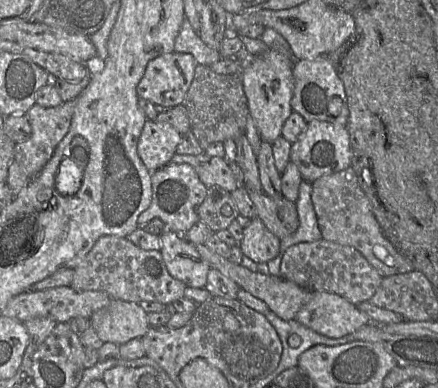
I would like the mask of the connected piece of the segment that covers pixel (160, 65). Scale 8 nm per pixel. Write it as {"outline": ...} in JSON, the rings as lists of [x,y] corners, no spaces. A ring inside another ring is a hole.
{"outline":[[[176,51],[150,60],[137,85],[139,98],[167,108],[182,105],[197,65],[192,54]]]}

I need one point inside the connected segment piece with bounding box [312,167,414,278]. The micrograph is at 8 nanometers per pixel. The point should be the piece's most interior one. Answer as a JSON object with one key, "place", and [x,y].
{"place":[344,213]}

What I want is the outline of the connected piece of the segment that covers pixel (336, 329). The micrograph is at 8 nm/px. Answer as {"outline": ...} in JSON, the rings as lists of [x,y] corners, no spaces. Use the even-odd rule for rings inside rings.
{"outline":[[[313,292],[295,320],[329,338],[342,338],[372,323],[357,305],[330,292]]]}

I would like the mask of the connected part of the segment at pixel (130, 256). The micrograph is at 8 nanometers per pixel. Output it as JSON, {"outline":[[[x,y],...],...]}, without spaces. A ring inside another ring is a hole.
{"outline":[[[101,236],[75,267],[70,285],[76,291],[104,291],[112,299],[128,302],[155,301],[165,305],[184,297],[187,285],[172,277],[159,250],[144,250],[127,237]]]}

